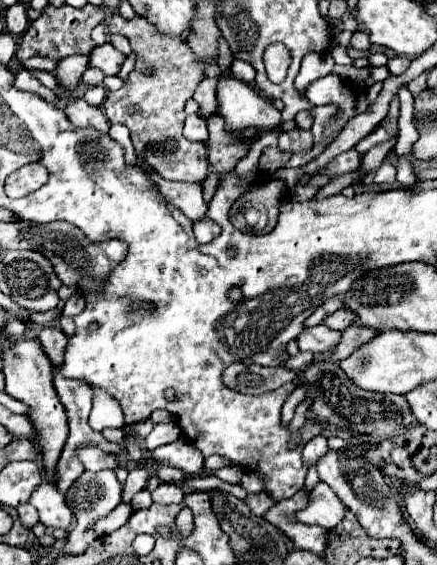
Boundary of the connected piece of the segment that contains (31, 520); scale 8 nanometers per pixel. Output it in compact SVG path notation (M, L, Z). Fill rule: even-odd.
M23 504L17 508L19 512L19 520L21 524L25 524L25 528L33 528L39 520L37 520L37 510L31 504Z

